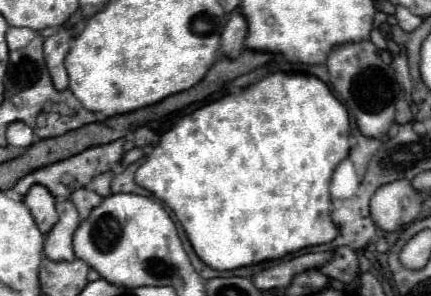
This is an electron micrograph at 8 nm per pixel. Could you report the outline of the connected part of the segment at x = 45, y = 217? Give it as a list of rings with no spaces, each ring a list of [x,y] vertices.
[[[34,184],[34,188],[30,188],[30,192],[24,196],[24,204],[32,212],[40,232],[46,234],[58,222],[56,198],[50,196],[50,192],[42,188],[42,184]]]

